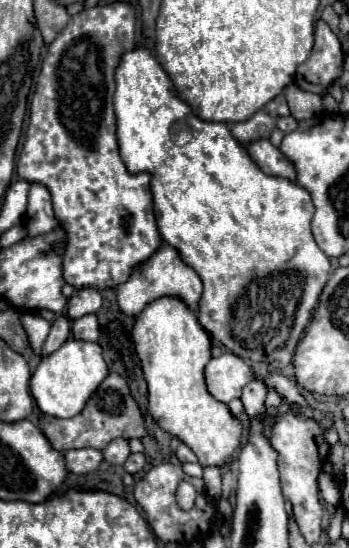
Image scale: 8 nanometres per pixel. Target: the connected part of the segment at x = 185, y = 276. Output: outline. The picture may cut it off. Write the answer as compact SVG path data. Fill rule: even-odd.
M160 245L152 257L148 257L144 263L140 263L132 275L128 277L126 283L120 283L116 287L116 295L118 295L118 305L124 313L128 315L138 315L144 305L148 305L150 301L164 297L164 295L174 295L180 297L192 311L198 309L198 301L202 295L202 281L196 275L196 271L190 265L184 265L184 261L180 261L180 253L176 253L176 249L172 249L172 245Z

